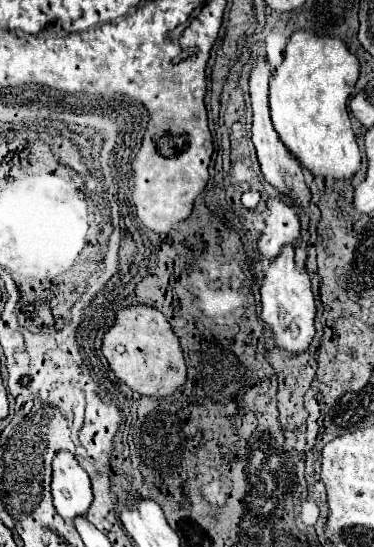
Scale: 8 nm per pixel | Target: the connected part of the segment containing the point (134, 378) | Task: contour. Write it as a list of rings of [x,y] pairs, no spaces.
[[[130,305],[116,313],[114,325],[104,333],[102,353],[114,375],[140,395],[166,397],[186,381],[184,355],[166,317],[150,305]]]

